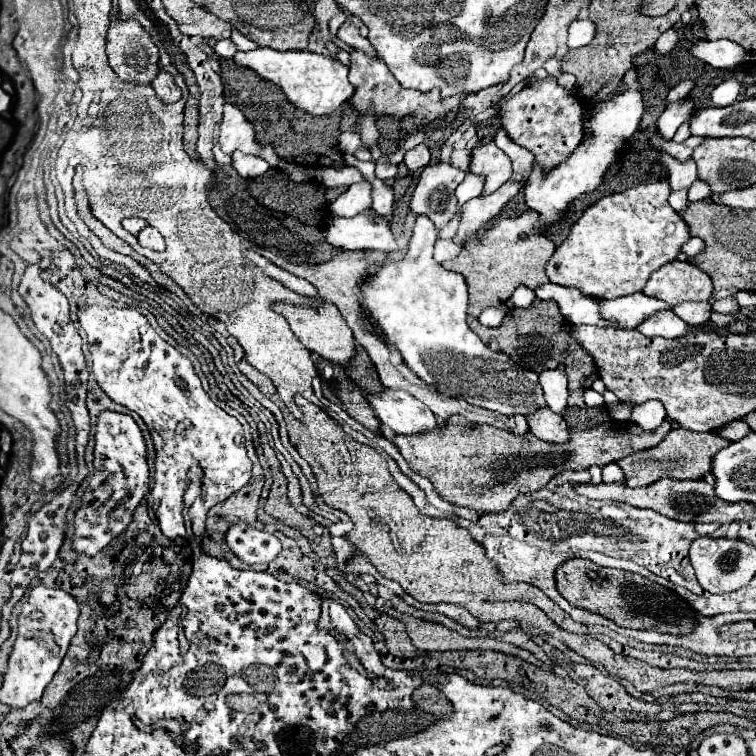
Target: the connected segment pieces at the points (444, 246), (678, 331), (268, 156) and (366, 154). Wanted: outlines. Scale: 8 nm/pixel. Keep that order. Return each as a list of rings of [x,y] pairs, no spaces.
[[[438,239],[436,245],[434,245],[434,259],[436,259],[438,263],[444,263],[444,261],[448,261],[448,259],[458,257],[460,249],[462,249],[462,247],[456,245],[452,239],[448,239],[448,241]]]
[[[666,309],[666,311],[658,311],[656,315],[648,317],[644,323],[640,323],[636,327],[640,333],[644,333],[646,337],[680,337],[684,333],[688,333],[690,325],[686,325],[672,309]]]
[[[230,103],[224,105],[224,119],[220,123],[218,143],[220,143],[222,151],[228,153],[228,155],[234,153],[234,151],[242,151],[242,153],[260,155],[272,167],[282,163],[282,159],[274,153],[274,149],[270,145],[260,145],[256,141],[256,133],[254,133],[252,123],[246,121],[242,111],[238,107],[230,105]]]
[[[353,131],[341,133],[338,139],[338,147],[342,153],[348,153],[358,157],[360,161],[370,161],[370,151],[364,149],[360,134]]]

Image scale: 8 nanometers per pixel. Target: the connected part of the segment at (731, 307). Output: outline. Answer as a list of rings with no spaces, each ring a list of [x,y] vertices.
[[[728,297],[728,299],[722,299],[722,301],[716,301],[714,305],[716,305],[714,311],[718,311],[718,313],[728,313],[728,315],[732,315],[732,313],[738,313],[738,311],[740,311],[740,307],[738,307],[738,303],[736,303],[734,297]]]

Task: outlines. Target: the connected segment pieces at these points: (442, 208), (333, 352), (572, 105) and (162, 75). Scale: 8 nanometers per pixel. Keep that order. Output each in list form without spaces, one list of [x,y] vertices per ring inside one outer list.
[[[450,163],[424,167],[410,199],[410,209],[418,215],[428,215],[438,229],[444,227],[456,213],[458,201],[454,189],[464,177],[466,171],[452,167]]]
[[[272,303],[272,309],[280,315],[284,315],[284,319],[288,321],[288,325],[292,327],[294,335],[298,337],[298,341],[308,347],[308,351],[318,353],[320,357],[332,361],[332,363],[340,363],[346,365],[352,357],[354,351],[354,335],[350,331],[350,327],[346,325],[344,317],[340,315],[338,307],[332,303],[322,303],[318,307],[310,307],[310,305],[292,305],[292,303]]]
[[[554,77],[536,81],[516,95],[508,95],[496,101],[496,107],[500,123],[508,137],[520,147],[534,153],[536,163],[544,167],[544,171],[550,171],[550,167],[556,167],[562,159],[568,159],[568,155],[572,155],[572,151],[584,137],[582,103],[578,99],[572,99],[568,91],[556,83]]]
[[[160,71],[154,81],[152,81],[152,87],[156,91],[156,95],[164,101],[164,103],[176,103],[182,95],[180,95],[180,89],[178,85],[174,83],[174,77],[166,71]]]

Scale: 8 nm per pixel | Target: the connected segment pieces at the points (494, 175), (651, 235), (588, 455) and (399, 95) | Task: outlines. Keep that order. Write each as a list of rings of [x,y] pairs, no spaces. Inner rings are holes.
[[[486,139],[472,151],[470,171],[486,177],[484,195],[490,195],[510,179],[512,165],[510,157],[504,151],[500,151],[490,139]]]
[[[660,181],[650,185],[636,185],[622,193],[608,195],[598,203],[594,203],[592,207],[588,207],[584,215],[572,225],[566,241],[550,257],[546,265],[546,275],[550,277],[550,281],[564,287],[576,287],[584,295],[592,295],[596,299],[616,299],[642,291],[648,277],[668,261],[674,261],[676,255],[680,253],[682,243],[690,239],[688,225],[670,207],[668,195],[670,195],[668,181]]]
[[[452,415],[444,427],[418,435],[396,435],[394,445],[410,469],[428,477],[436,491],[454,505],[484,511],[506,511],[516,495],[544,487],[560,471],[580,471],[590,465],[608,465],[632,451],[650,449],[660,443],[660,427],[644,431],[636,423],[606,421],[588,431],[570,431],[566,443],[548,443],[530,431],[514,435],[490,425],[468,425],[462,415]]]
[[[352,49],[350,51],[350,75],[348,75],[350,83],[354,85],[354,95],[350,97],[350,105],[358,115],[364,115],[368,111],[372,111],[376,117],[378,115],[390,115],[396,119],[402,119],[406,115],[410,115],[414,119],[414,125],[426,125],[432,123],[436,119],[444,119],[448,115],[448,111],[456,111],[464,107],[464,99],[468,93],[460,93],[460,95],[452,95],[442,99],[438,89],[432,89],[428,93],[416,91],[416,89],[402,89],[400,83],[396,83],[396,79],[392,79],[392,73],[388,71],[388,67],[384,67],[384,61],[380,57],[370,57],[364,55],[362,51]]]

